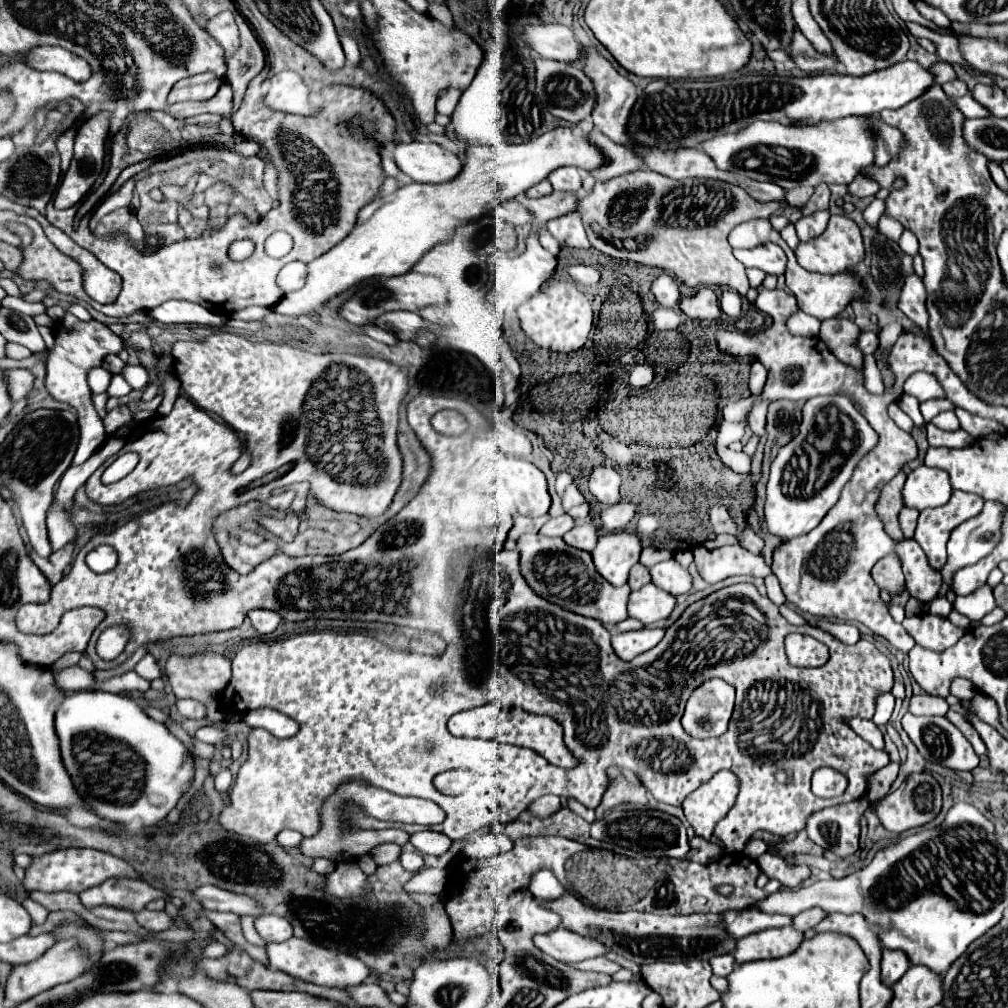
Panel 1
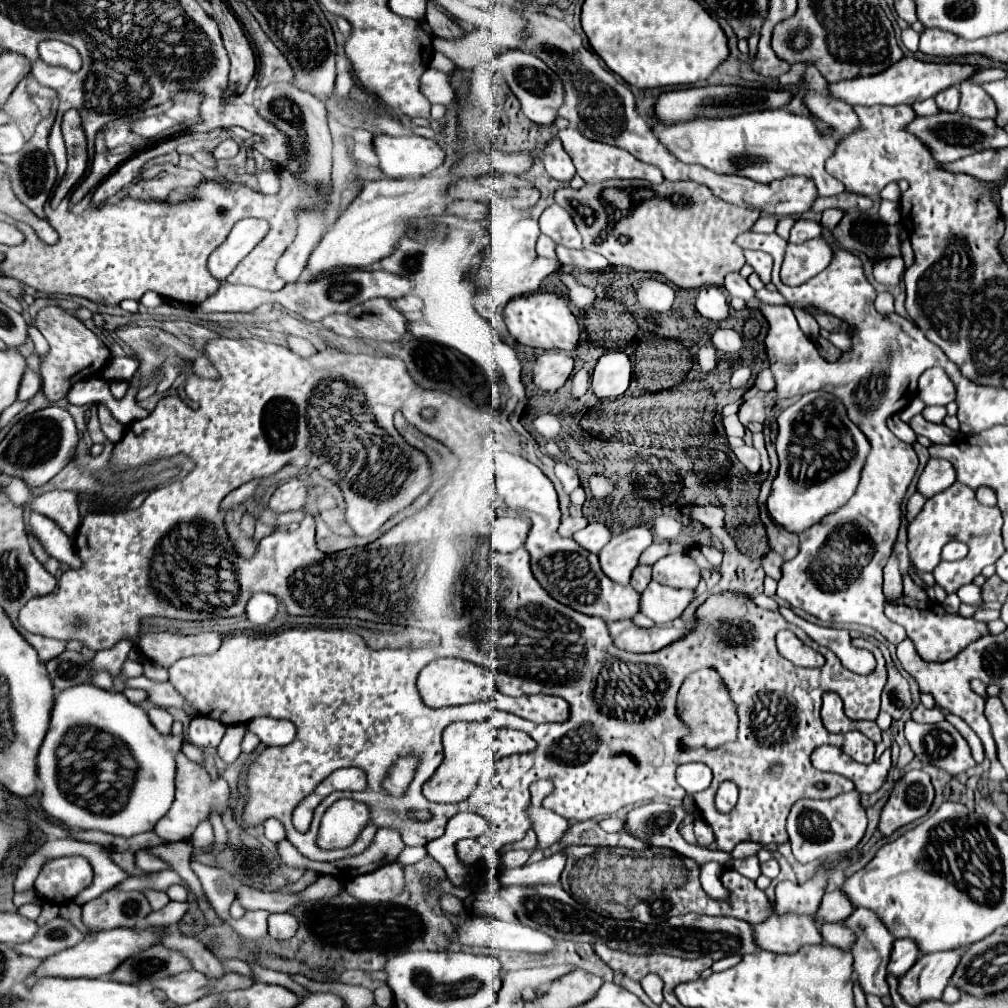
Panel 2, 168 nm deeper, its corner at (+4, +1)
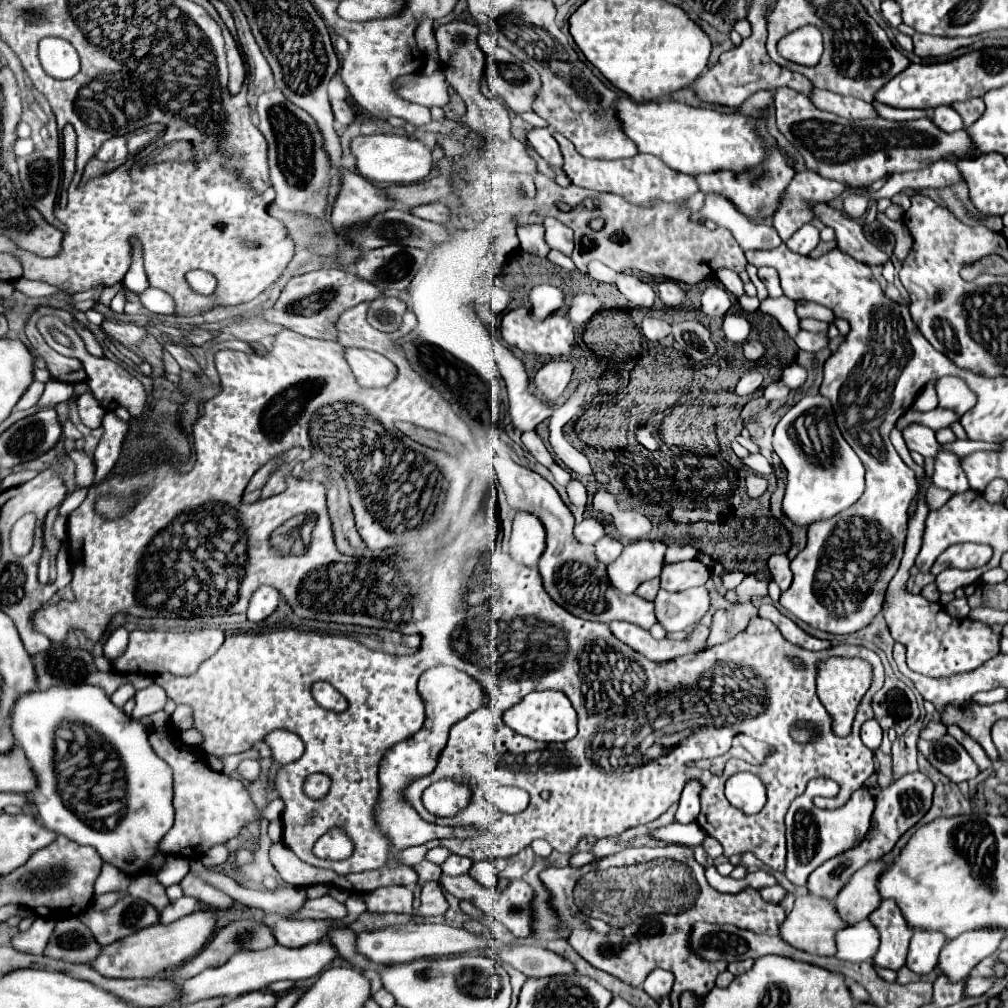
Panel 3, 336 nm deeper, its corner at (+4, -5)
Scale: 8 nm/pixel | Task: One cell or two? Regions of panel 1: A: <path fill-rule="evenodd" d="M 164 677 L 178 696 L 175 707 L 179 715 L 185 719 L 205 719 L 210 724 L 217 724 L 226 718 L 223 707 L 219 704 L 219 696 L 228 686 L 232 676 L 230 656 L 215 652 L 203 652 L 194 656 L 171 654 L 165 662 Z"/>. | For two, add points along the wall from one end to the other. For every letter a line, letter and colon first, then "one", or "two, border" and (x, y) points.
A: two, border (178, 697), (188, 697), (197, 700), (204, 707), (205, 717)

